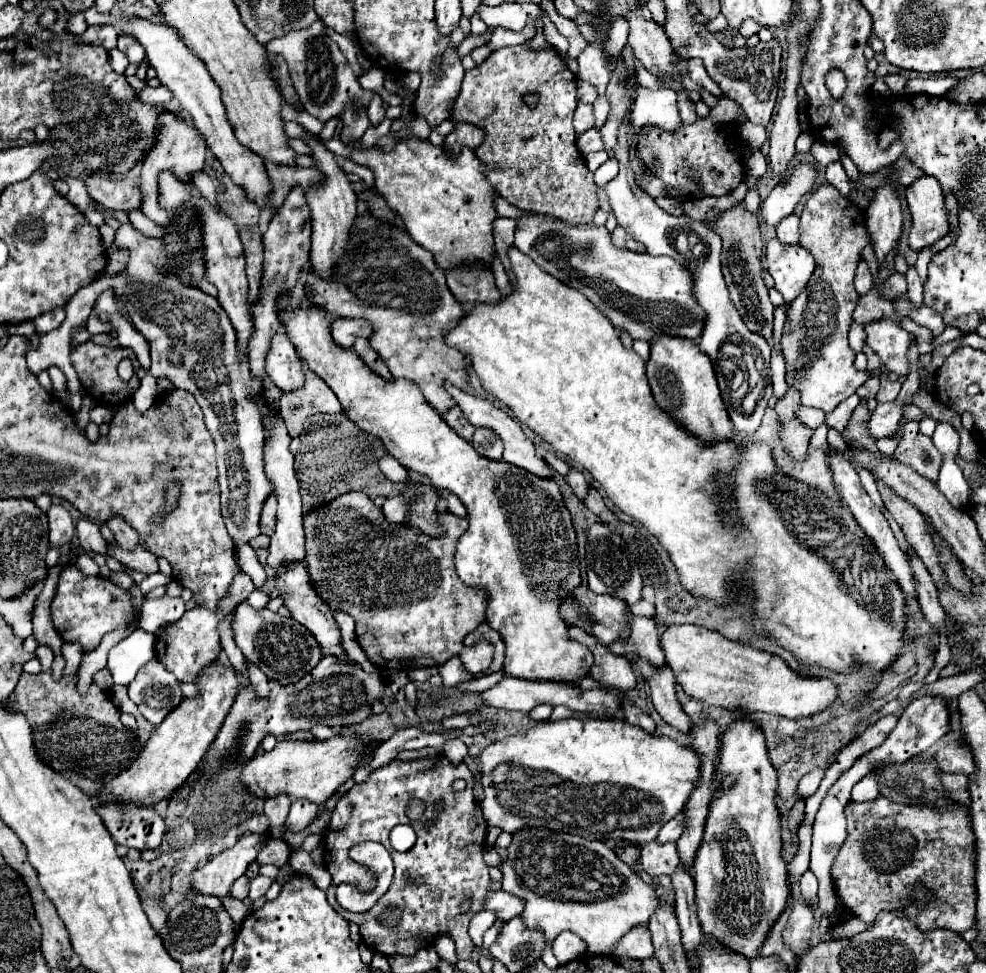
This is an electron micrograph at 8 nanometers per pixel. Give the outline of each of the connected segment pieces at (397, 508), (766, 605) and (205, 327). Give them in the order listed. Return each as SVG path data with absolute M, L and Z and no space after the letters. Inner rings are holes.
M398 495L393 498L389 498L383 504L382 510L391 524L402 523L408 514L408 504L402 496Z
M511 246L507 254L509 254L509 260L511 260L511 268L515 272L515 286L511 284L511 294L503 296L495 304L483 302L483 304L471 306L465 312L459 326L447 330L447 334L445 334L447 346L457 348L465 358L469 358L471 368L479 376L485 392L489 392L501 404L509 406L509 410L513 412L513 416L521 424L529 426L535 434L539 434L545 442L549 442L557 452L569 456L573 462L581 464L605 488L609 500L621 512L625 512L625 514L633 516L635 520L643 522L643 526L653 536L657 536L661 546L667 548L667 552L671 554L671 560L673 560L673 564L675 564L675 568L679 572L679 580L681 580L681 584L683 584L683 588L687 592L709 598L715 604L725 604L729 600L729 596L731 596L729 582L733 578L729 578L729 574L733 570L739 570L743 574L743 578L753 584L753 590L757 594L757 600L755 600L755 610L757 610L755 628L757 628L757 632L765 632L765 636L773 636L777 640L777 644L781 644L783 648L793 652L801 662L821 664L821 666L831 668L835 672L847 672L853 666L855 660L869 662L875 670L889 668L893 664L893 660L897 658L899 648L903 646L903 628L905 628L903 602L905 602L905 594L899 592L895 576L891 576L891 572L883 566L883 560L879 558L879 554L875 554L875 548L871 546L871 540L867 538L867 534L863 534L863 530L855 522L853 514L845 506L839 506L839 504L831 502L829 498L825 498L817 490L809 490L805 484L789 480L783 474L779 474L773 460L771 460L771 448L767 444L749 444L749 448L741 454L735 442L701 444L699 440L689 438L689 434L677 422L673 422L671 418L667 418L663 414L663 410L659 410L659 406L655 404L655 400L651 396L651 388L647 384L647 378L645 378L645 362L641 360L641 356L637 352L623 348L623 344L619 340L619 334L615 332L611 322L607 322L607 318L603 318L603 314L599 314L599 310L595 310L595 306L583 294L579 294L577 290L571 290L569 286L563 286L563 282L559 282L557 278L551 278L551 274L539 270L539 266L535 266L535 262L531 262L531 258L521 254L515 246ZM731 470L737 472L735 508L739 510L739 518L743 522L743 528L737 528L737 530L727 526L727 524L721 524L721 516L717 512L717 502L715 502L715 496L713 496L713 492L715 492L715 484L713 484L715 474L723 476L723 474L727 474Z
M121 224L115 230L115 240L113 244L115 248L127 248L131 252L127 270L119 276L101 276L97 278L91 286L79 290L79 294L75 294L75 298L71 298L71 302L67 304L67 316L63 320L63 324L59 328L55 328L49 334L41 334L41 344L39 348L29 348L27 352L27 364L29 370L33 374L39 374L41 370L47 370L49 366L59 366L63 370L63 374L67 376L67 386L71 392L79 392L81 382L69 362L69 342L71 342L71 332L79 326L85 324L85 320L89 318L91 312L91 302L95 302L97 294L101 294L107 288L113 288L115 294L119 296L119 300L123 302L127 314L131 316L133 326L149 340L151 346L151 368L149 374L151 376L165 376L169 378L175 388L183 388L187 392L191 392L197 400L197 404L203 410L205 416L205 424L207 430L211 432L213 440L215 440L215 450L217 450L217 470L219 470L219 486L221 486L221 508L223 508L223 518L227 524L227 532L231 534L231 538L241 544L241 542L249 542L251 538L259 536L259 510L263 506L263 498L267 498L267 494L273 492L271 482L267 480L265 472L263 472L263 442L265 442L265 432L263 432L263 424L259 418L259 410L255 410L255 406L251 406L251 402L247 402L247 374L249 374L249 362L239 360L235 354L235 330L227 318L227 314L221 310L221 304L217 302L217 298L203 294L199 288L185 288L181 282L177 282L177 278L163 278L163 266L167 262L167 254L163 254L163 246L157 238L147 238L141 232L137 232L131 224Z

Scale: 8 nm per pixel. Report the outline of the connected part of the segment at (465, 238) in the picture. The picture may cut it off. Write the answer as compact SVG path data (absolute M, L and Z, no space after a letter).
M395 134L395 148L385 150L379 146L373 148L363 148L361 140L351 140L349 144L349 160L355 164L367 166L375 174L375 190L377 194L391 206L391 210L401 216L409 236L425 250L429 250L435 258L435 262L441 268L451 268L457 264L467 264L467 262L491 262L491 254L495 252L493 244L493 234L491 234L491 224L497 218L491 196L493 188L485 180L485 166L479 164L475 152L471 148L463 148L457 156L449 152L445 146L433 146L429 140L419 140L419 138L399 138Z

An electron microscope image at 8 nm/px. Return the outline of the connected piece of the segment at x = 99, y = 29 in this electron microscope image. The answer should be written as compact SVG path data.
M89 26L81 36L81 40L111 50L117 46L117 30L113 26Z

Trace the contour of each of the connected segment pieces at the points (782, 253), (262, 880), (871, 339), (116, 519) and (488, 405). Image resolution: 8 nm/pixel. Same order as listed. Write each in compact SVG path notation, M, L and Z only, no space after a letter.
M771 240L765 250L767 270L775 280L775 288L783 294L785 302L793 302L807 286L815 262L801 246L783 246L779 240Z
M257 876L257 878L251 880L251 884L249 884L249 898L251 898L251 900L257 900L257 898L265 896L265 892L269 890L271 884L273 884L271 878L267 878L267 876Z
M871 322L871 326L865 326L865 332L867 346L883 360L887 370L905 378L909 372L907 346L913 336L895 326L895 322Z
M111 516L107 526L111 528L111 532L115 534L115 540L125 548L125 550L133 550L135 544L139 542L139 534L135 528L131 528L121 516Z
M445 382L443 386L445 386L445 390L451 394L451 398L455 400L455 404L461 408L463 416L465 416L475 428L489 428L489 430L493 430L493 432L503 440L503 462L515 464L515 466L519 466L519 468L523 468L523 470L527 470L527 472L531 472L531 474L535 474L535 476L551 476L551 470L547 468L547 464L537 456L535 444L523 434L519 422L513 420L505 410L495 408L493 402L483 400L483 398L477 398L477 396L471 396L471 394L459 390L457 386L449 384L449 382Z

